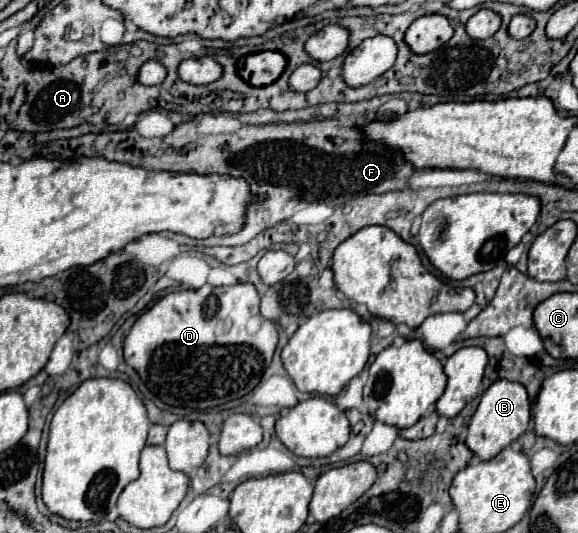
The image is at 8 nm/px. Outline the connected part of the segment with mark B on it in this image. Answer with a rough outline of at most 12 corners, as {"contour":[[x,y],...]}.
{"contour":[[498,379],[470,419],[466,445],[482,461],[526,431],[524,385]]}

